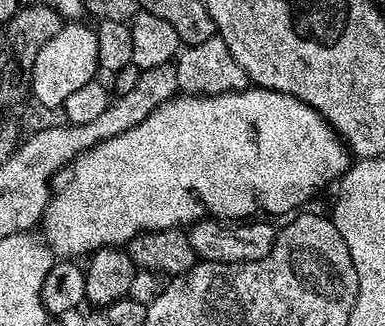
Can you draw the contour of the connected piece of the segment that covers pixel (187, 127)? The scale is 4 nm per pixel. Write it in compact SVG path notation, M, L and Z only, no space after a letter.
M253 85L247 86L244 91L229 91L223 95L178 93L175 94L173 99L161 103L156 110L148 113L148 117L144 117L144 121L140 121L140 125L88 148L87 151L83 151L82 154L75 157L72 162L66 164L54 176L52 198L49 205L46 206L46 212L42 214L40 231L44 236L44 242L50 246L55 256L78 257L74 255L83 255L83 257L86 257L95 251L99 251L101 247L122 247L129 243L132 237L136 237L145 231L159 231L160 229L172 229L173 227L182 229L207 217L227 221L246 221L257 216L254 215L257 211L267 211L270 215L287 214L286 216L289 216L291 213L305 208L302 206L317 191L322 191L330 182L331 186L335 181L341 179L350 168L351 162L352 156L345 142L339 139L337 133L331 129L326 118L316 109L309 107L304 101L300 101L288 93L269 91Z

